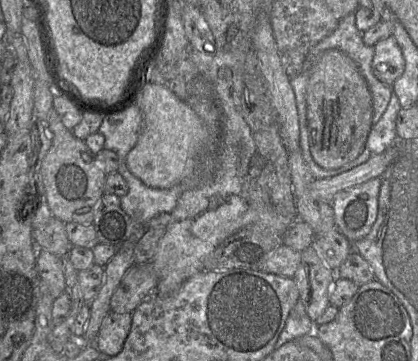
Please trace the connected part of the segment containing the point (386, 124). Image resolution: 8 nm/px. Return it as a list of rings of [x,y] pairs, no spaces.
[[[392,92],[386,110],[376,124],[372,126],[363,151],[356,159],[348,164],[337,169],[332,169],[334,176],[365,163],[373,156],[382,153],[389,146],[394,144],[398,139],[396,132],[396,119],[401,109],[402,107],[397,95]]]

